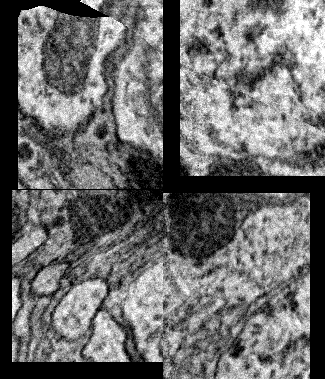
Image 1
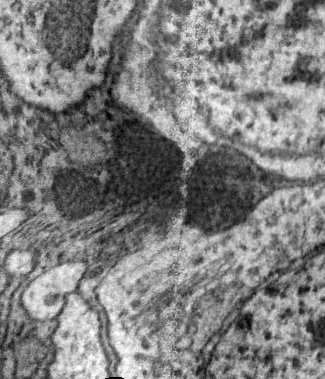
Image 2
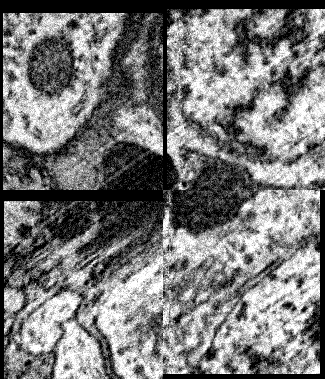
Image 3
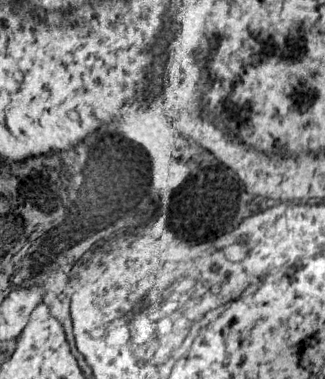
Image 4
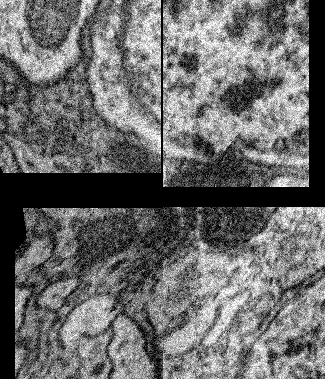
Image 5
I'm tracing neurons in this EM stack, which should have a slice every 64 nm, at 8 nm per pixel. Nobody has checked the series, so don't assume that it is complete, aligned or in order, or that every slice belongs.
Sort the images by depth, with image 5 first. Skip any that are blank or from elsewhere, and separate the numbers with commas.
5, 1, 2, 3, 4

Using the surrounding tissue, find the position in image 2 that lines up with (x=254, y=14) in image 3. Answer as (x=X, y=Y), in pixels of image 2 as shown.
(x=273, y=1)

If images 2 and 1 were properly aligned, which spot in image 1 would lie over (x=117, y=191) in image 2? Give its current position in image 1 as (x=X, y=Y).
(x=127, y=205)

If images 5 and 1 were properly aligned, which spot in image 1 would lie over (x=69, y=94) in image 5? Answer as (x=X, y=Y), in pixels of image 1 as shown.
(x=87, y=126)

